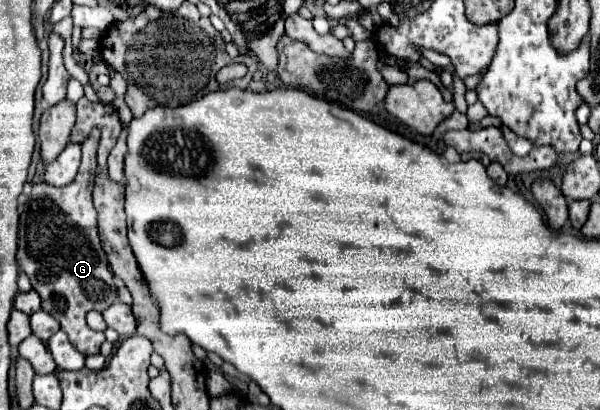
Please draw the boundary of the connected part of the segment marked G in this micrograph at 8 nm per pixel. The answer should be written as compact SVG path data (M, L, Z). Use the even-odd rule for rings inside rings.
M92 131L90 139L82 145L82 165L78 175L68 187L48 187L46 183L32 187L20 215L16 253L20 267L30 277L32 289L36 289L42 299L42 309L58 319L60 329L82 355L98 353L106 339L102 331L94 331L86 325L86 313L92 309L104 311L114 303L112 291L116 291L106 253L100 247L96 209L92 205L96 141L98 131Z

